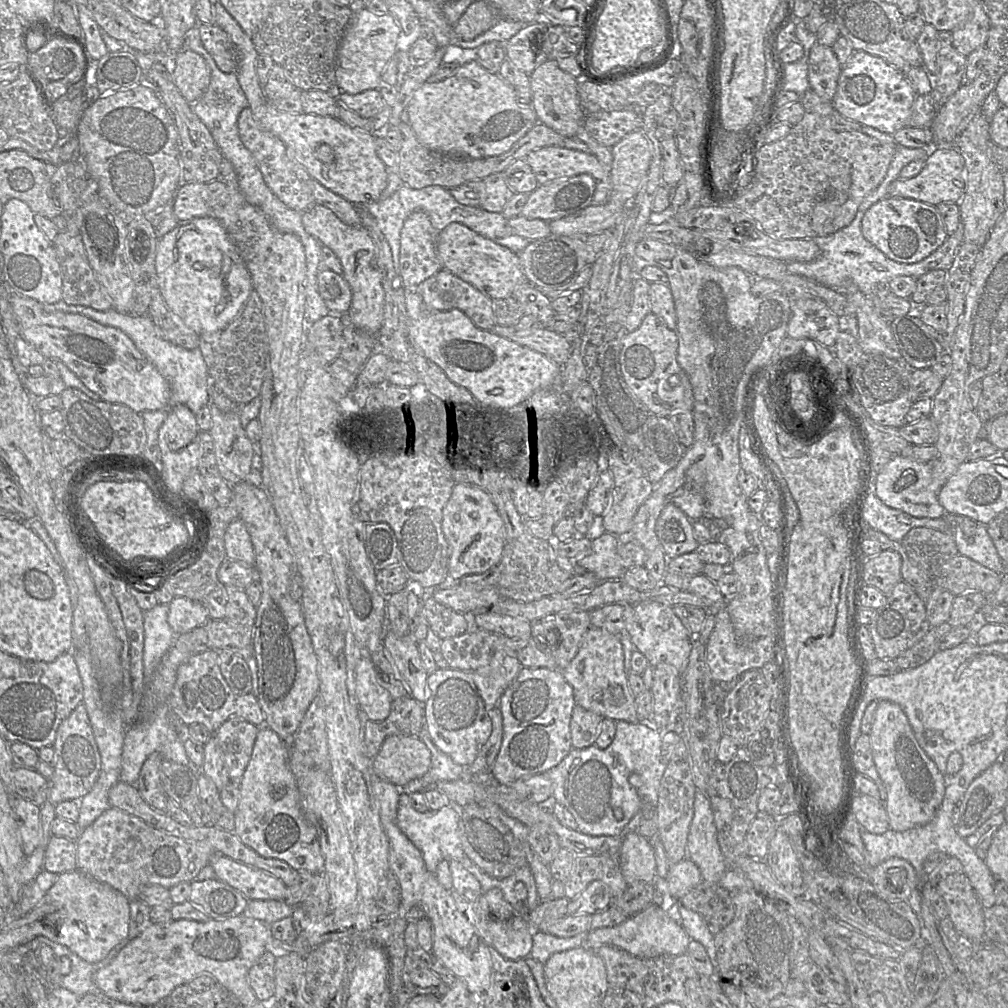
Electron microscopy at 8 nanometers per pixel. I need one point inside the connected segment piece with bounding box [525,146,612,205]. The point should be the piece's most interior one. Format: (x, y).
(551, 163)

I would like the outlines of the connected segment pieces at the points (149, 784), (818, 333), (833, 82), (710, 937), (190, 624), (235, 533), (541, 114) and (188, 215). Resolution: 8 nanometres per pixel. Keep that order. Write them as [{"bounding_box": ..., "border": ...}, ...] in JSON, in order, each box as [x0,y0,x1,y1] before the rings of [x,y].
[{"bounding_box":[134,754,167,811],"border":[[[150,754],[142,764],[137,781],[134,784],[143,800],[158,811],[166,811],[167,796],[159,776],[162,760],[160,754]]]},{"bounding_box":[787,299,841,346],"border":[[[813,299],[792,301],[787,336],[811,339],[820,345],[832,346],[840,331],[841,318],[823,303]]]},{"bounding_box":[808,43,842,101],"border":[[[815,43],[808,60],[809,87],[825,101],[832,101],[842,70],[831,46]]]},{"bounding_box":[677,901,726,983],"border":[[[678,901],[677,904],[679,905],[681,925],[683,926],[684,930],[691,940],[697,941],[705,947],[711,963],[715,968],[715,976],[719,977],[721,983],[726,981],[721,977],[719,972],[714,944],[715,936],[709,931],[706,923],[699,914],[685,908],[683,905],[680,905],[680,901]]]},{"bounding_box":[167,597,210,635],"border":[[[174,597],[168,606],[167,621],[176,635],[192,631],[210,619],[209,613],[201,601]]]},{"bounding_box":[224,518,255,566],"border":[[[238,518],[232,521],[224,534],[226,558],[247,566],[254,566],[255,552],[244,522]]]},{"bounding_box":[529,60,586,138],"border":[[[553,60],[539,65],[529,77],[532,91],[531,107],[536,113],[538,122],[552,128],[565,138],[575,138],[579,128],[584,126],[586,116],[578,92],[579,79],[561,70]]]},{"bounding_box":[172,182,209,221],"border":[[[182,182],[172,200],[173,212],[179,221],[209,215],[209,208],[204,202],[201,192],[204,183]]]}]

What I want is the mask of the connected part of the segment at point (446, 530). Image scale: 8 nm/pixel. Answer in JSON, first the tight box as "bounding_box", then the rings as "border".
{"bounding_box":[441,483,506,581],"border":[[[456,483],[442,511],[441,528],[449,545],[448,575],[450,581],[481,574],[497,566],[506,540],[504,521],[492,497],[476,486]]]}

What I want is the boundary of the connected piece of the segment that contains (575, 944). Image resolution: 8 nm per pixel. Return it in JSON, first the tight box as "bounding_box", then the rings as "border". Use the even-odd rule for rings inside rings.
{"bounding_box":[529,932,585,964],"border":[[[535,932],[529,957],[544,964],[553,954],[576,948],[584,948],[584,943],[585,935],[562,938],[546,932]]]}

